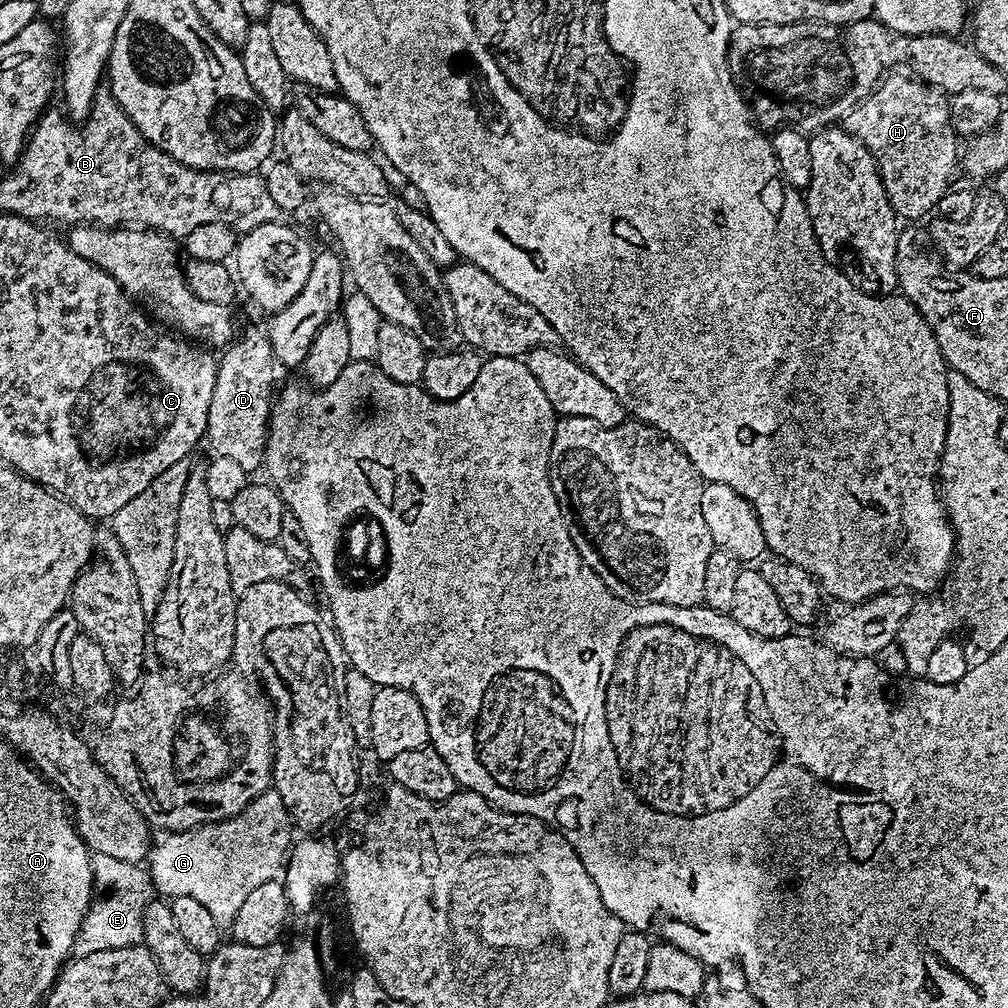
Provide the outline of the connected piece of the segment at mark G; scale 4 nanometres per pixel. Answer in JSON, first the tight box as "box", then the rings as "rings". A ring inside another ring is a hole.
{"box":[146,790,290,925],"rings":[[[269,790],[231,820],[204,824],[191,832],[157,831],[151,837],[146,861],[155,891],[164,898],[194,898],[214,914],[217,924],[231,925],[250,890],[277,875],[290,844],[288,823],[290,817],[282,798],[275,790]]]}

